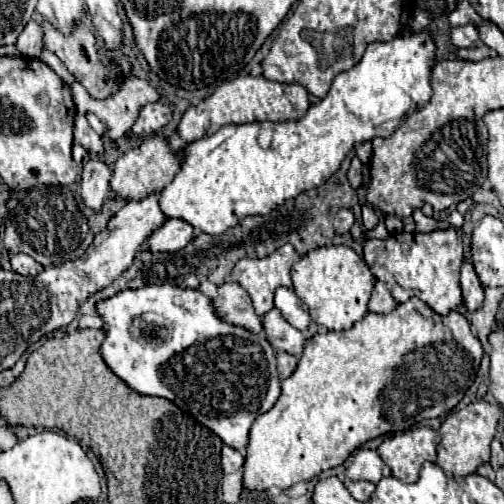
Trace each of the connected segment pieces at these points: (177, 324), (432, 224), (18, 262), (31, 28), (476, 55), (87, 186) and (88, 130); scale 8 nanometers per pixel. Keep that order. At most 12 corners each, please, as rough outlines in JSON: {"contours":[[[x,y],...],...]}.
{"contours":[[[171,284],[97,302],[101,356],[245,450],[275,350]],[[415,210],[413,218],[419,232],[437,230],[437,220]],[[11,254],[11,266],[21,276],[37,276],[41,266],[29,254]],[[29,20],[17,38],[17,50],[25,58],[39,58],[43,28]],[[483,44],[477,48],[459,48],[461,60],[483,60],[495,56],[493,48]],[[101,158],[83,166],[79,196],[99,212],[109,192],[111,168]],[[76,115],[74,142],[93,154],[103,154],[101,136],[89,126],[85,115]]]}

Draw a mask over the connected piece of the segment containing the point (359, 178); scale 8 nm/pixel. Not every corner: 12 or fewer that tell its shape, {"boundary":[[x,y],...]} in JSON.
{"boundary":[[353,158],[347,176],[355,190],[363,186],[363,162]]}

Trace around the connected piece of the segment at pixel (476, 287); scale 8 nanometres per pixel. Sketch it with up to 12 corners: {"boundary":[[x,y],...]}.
{"boundary":[[473,264],[461,266],[461,290],[469,312],[481,308],[484,289]]}

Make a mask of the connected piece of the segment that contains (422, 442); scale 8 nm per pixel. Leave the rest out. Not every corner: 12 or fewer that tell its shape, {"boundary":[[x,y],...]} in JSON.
{"boundary":[[421,426],[387,436],[377,448],[391,474],[417,482],[435,462],[441,434]]}

